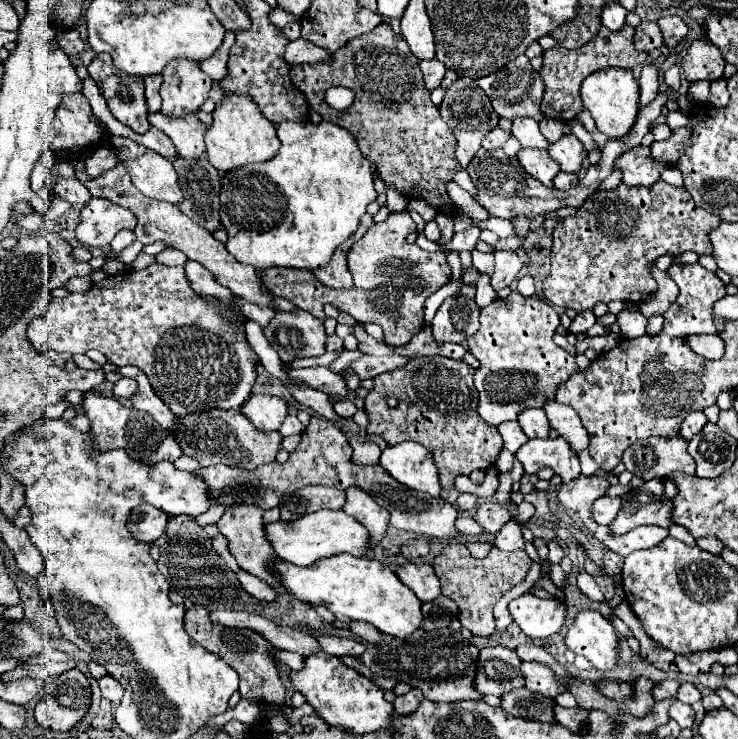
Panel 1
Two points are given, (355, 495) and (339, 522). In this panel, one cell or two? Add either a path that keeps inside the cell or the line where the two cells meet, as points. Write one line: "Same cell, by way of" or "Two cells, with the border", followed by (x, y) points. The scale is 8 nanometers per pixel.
Two cells, with the border (342, 509), (348, 516), (352, 516), (352, 518), (355, 518), (367, 530), (369, 536), (370, 552)

